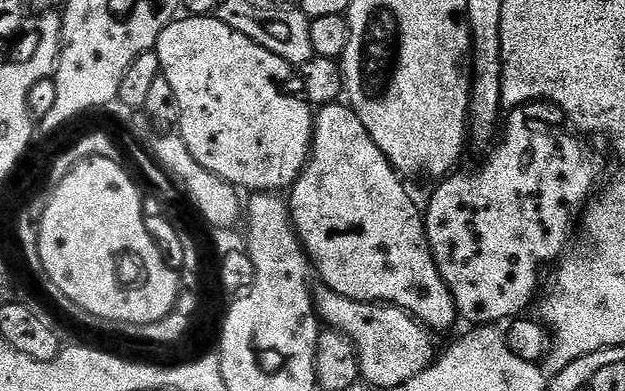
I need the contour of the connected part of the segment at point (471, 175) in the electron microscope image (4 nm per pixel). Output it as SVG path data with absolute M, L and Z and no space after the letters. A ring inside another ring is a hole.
M531 104L514 107L508 118L506 115L501 137L490 147L491 155L484 160L483 166L444 177L436 185L440 186L432 192L427 206L425 202L423 226L427 229L431 255L441 272L441 280L445 280L453 296L456 315L462 321L464 318L471 322L467 324L472 327L514 320L526 311L523 309L531 301L536 301L539 269L550 262L558 263L568 253L577 234L577 223L600 185L599 173L603 166L582 142L584 139L574 133L554 130L549 123L535 118L535 109Z

